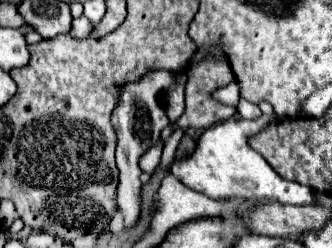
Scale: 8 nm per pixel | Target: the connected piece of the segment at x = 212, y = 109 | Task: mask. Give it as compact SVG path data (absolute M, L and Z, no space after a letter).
M208 54L202 60L194 62L186 70L186 76L188 76L188 82L186 82L186 110L174 122L174 130L176 128L186 128L186 126L196 126L196 124L216 124L216 122L220 122L218 116L234 116L236 114L236 108L228 108L226 104L220 104L218 100L212 100L212 92L216 88L222 88L222 86L228 86L230 82L234 82L234 74L232 74L228 62L218 60L216 56Z

